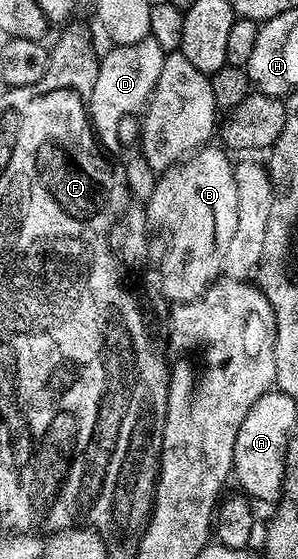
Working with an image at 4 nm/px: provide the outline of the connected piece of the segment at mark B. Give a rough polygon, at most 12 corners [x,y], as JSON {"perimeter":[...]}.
{"perimeter":[[202,146],[148,191],[173,304],[222,277],[239,224],[234,163]]}

